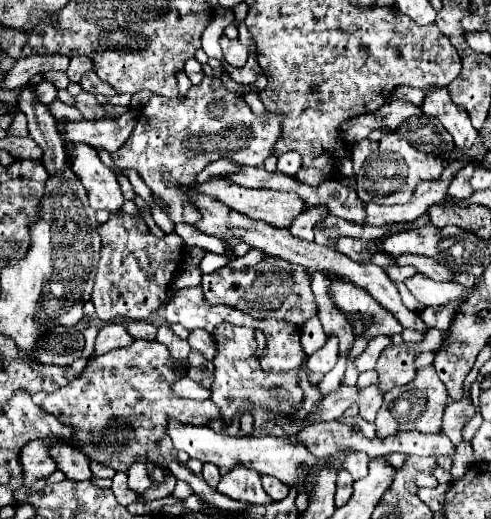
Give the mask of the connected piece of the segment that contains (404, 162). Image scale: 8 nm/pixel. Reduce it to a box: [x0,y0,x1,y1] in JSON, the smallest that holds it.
[356,128,444,204]

